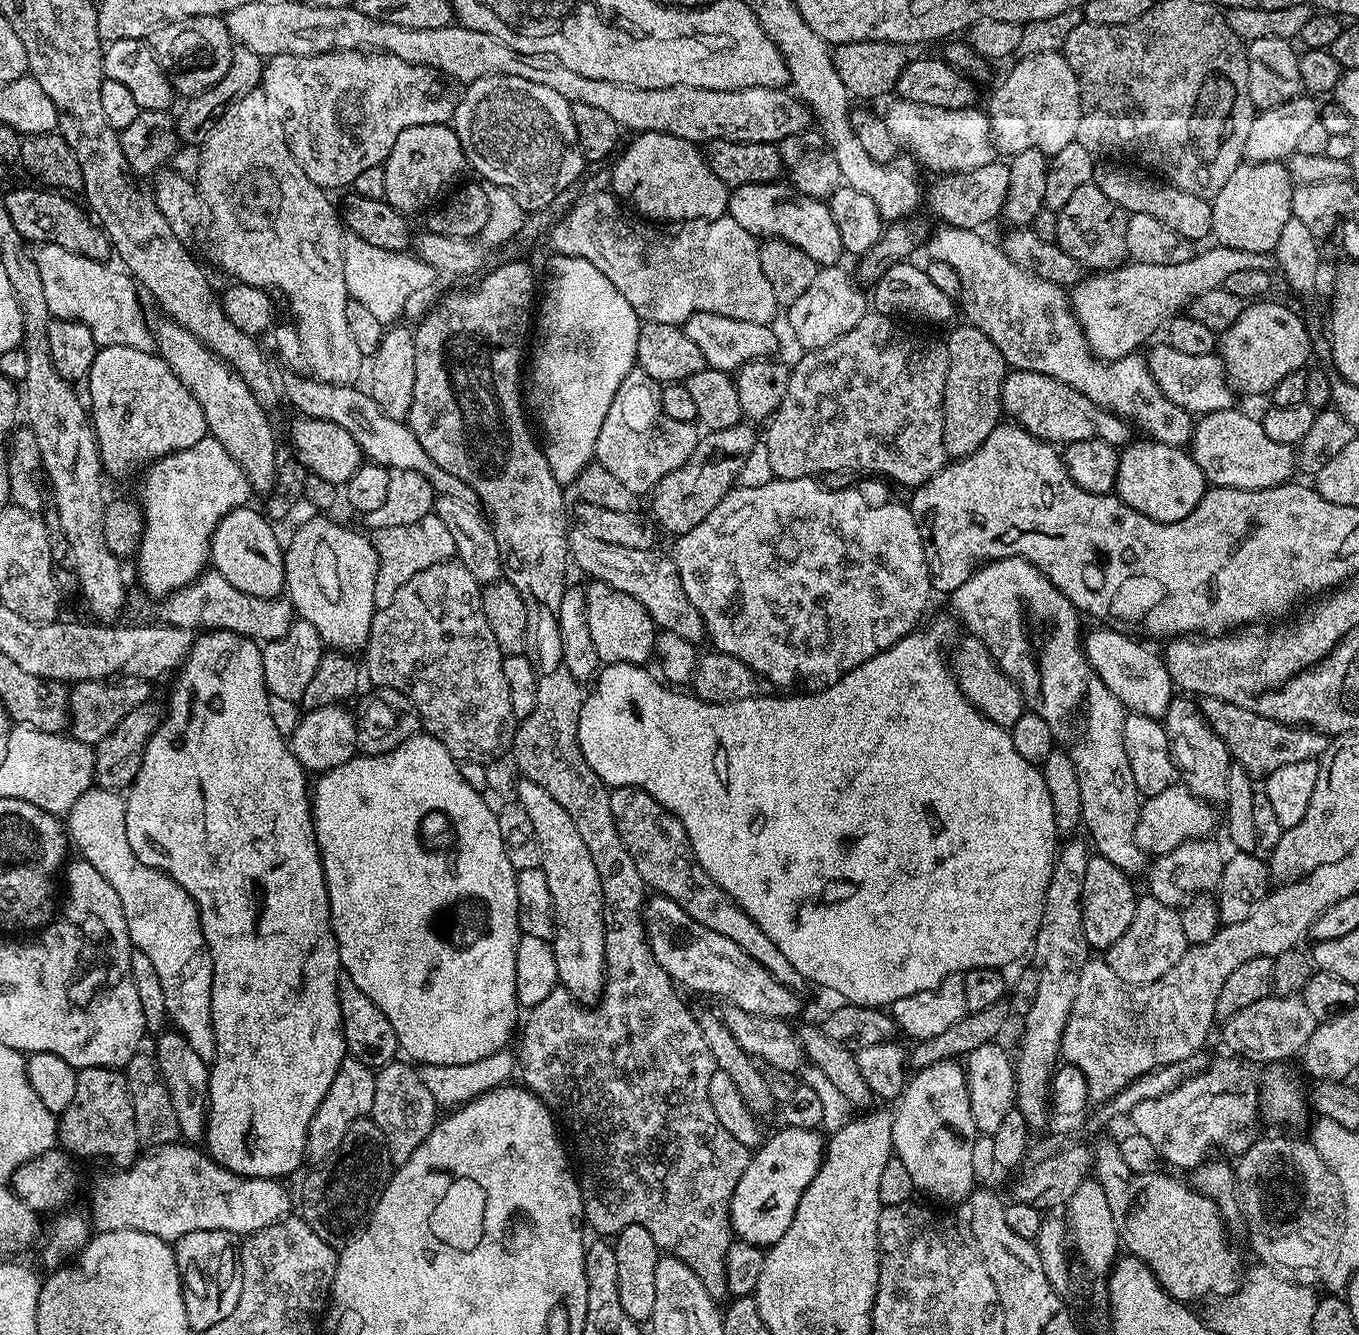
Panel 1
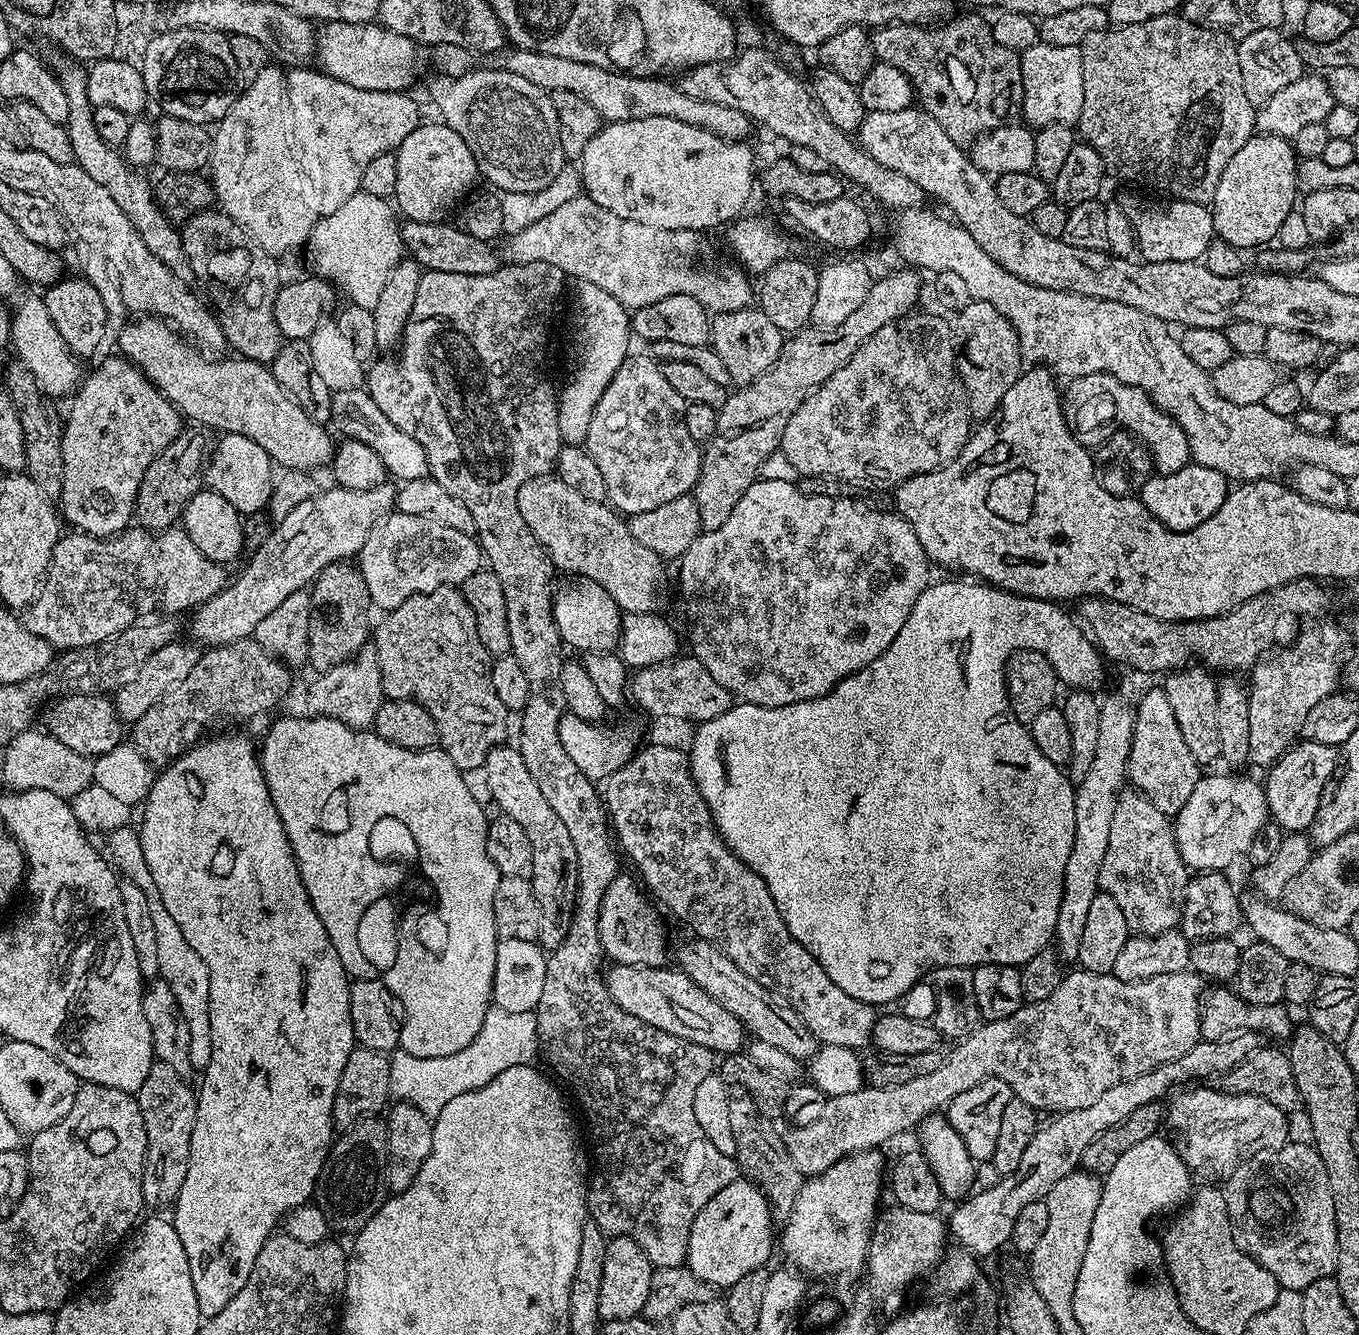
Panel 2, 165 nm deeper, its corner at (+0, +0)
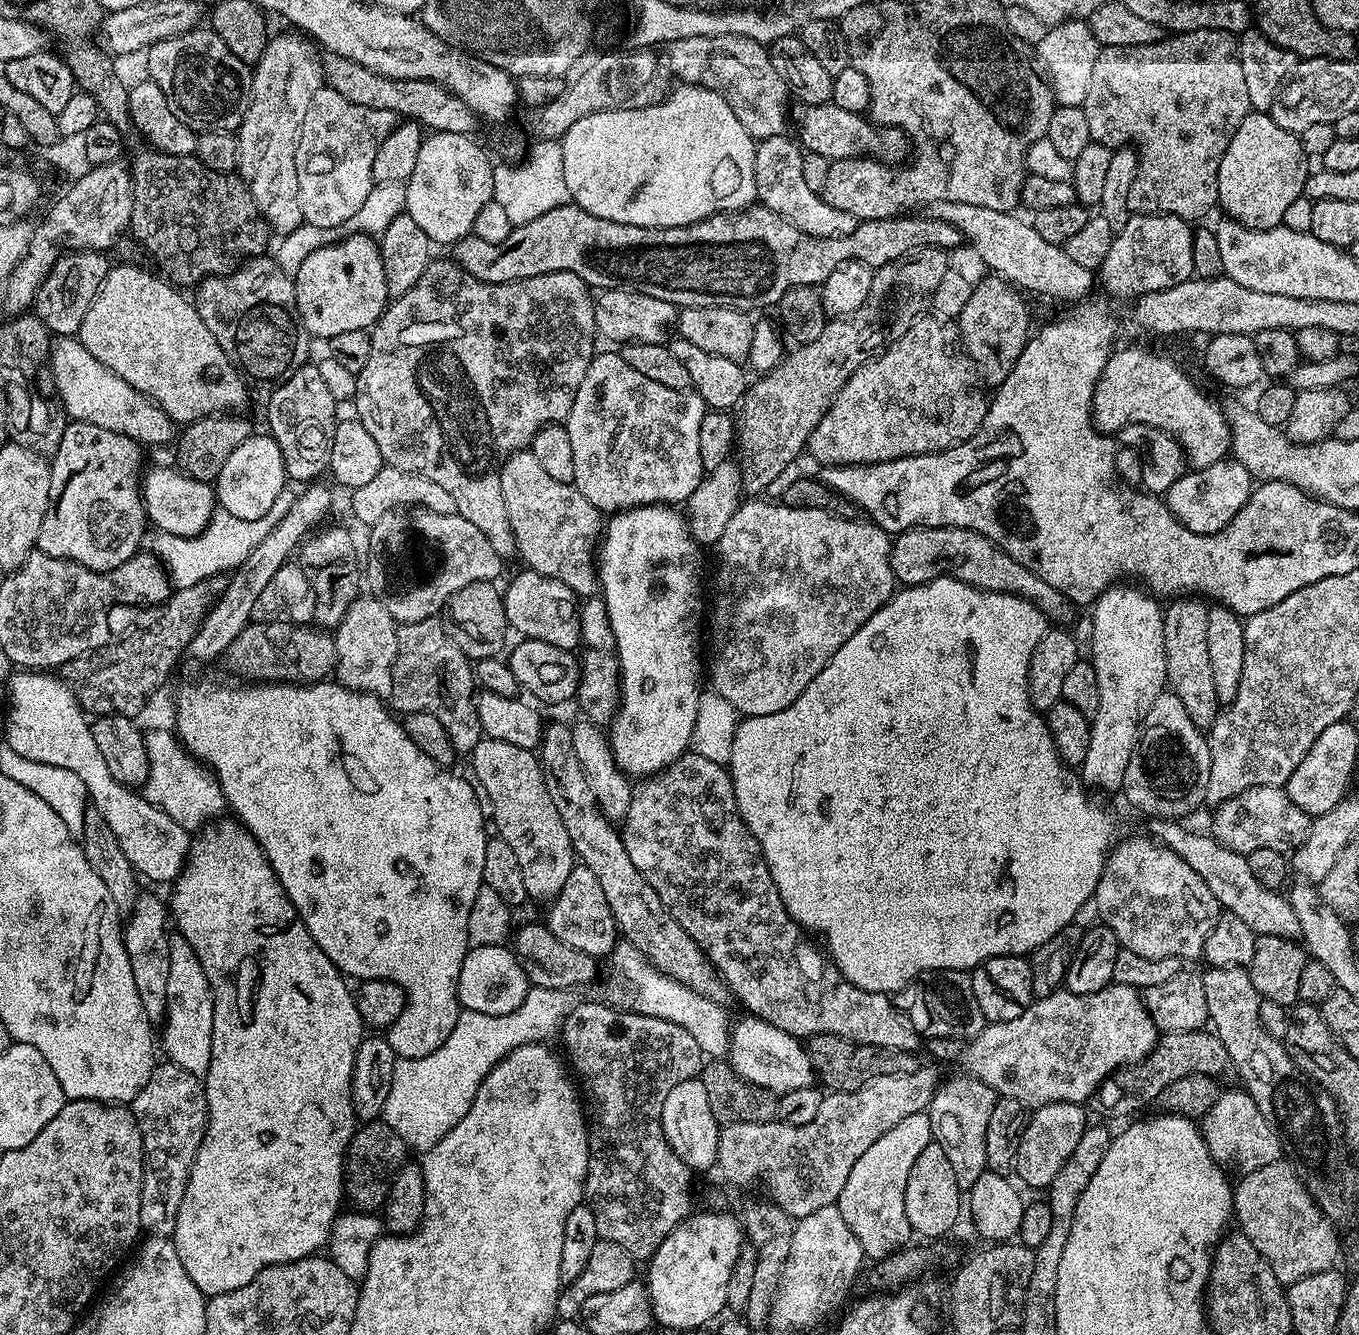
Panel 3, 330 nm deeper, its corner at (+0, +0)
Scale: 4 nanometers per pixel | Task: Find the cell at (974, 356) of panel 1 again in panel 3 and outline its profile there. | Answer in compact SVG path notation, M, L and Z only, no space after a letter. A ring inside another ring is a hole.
M984 274L972 285L972 293L962 310L958 327L968 357L976 363L976 371L980 373L985 385L999 386L1014 370L1014 362L1018 362L1018 354L1028 344L1028 306L1019 291L999 274Z

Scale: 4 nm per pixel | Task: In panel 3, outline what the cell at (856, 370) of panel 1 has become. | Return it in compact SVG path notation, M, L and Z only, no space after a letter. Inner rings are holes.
M931 314L921 315L902 338L891 341L883 351L863 364L848 379L846 386L842 386L822 422L814 426L814 434L808 439L807 455L813 461L816 459L820 466L877 464L903 456L921 456L957 448L978 431L986 418L990 400L984 397L983 390L982 377L976 371L976 363L968 357L959 327Z

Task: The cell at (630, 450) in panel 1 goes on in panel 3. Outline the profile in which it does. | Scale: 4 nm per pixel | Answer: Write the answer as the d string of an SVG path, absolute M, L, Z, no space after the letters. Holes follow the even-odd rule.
M619 351L603 352L593 356L590 366L586 370L586 378L582 378L582 386L578 386L578 394L574 394L574 406L570 406L570 414L566 421L566 427L570 434L570 446L574 453L572 484L580 491L582 498L586 498L586 502L590 502L604 514L615 514L625 508L644 508L647 504L683 505L690 498L690 494L694 494L694 490L698 490L700 481L706 475L702 466L702 453L698 450L698 430L702 426L702 418L706 411L703 398L695 390L687 392L670 390L670 386L661 386L659 382L654 382L651 378L638 374L638 370L626 366Z

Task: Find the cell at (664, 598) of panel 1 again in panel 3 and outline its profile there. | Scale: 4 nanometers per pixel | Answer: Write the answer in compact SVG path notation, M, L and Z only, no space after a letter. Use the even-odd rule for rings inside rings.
M530 450L515 452L500 467L502 502L506 502L506 514L510 514L510 526L514 530L519 559L524 559L531 571L546 574L546 578L558 578L566 582L577 597L587 598L598 592L598 545L602 539L602 513L572 484L558 482L546 474L546 469L534 458Z

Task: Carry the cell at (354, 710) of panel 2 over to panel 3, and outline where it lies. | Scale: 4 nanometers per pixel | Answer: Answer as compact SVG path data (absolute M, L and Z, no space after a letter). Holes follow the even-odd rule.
M361 594L346 610L342 622L334 630L336 638L335 679L359 692L369 692L371 696L388 698L392 695L392 667L398 654L398 625L396 620L371 594Z

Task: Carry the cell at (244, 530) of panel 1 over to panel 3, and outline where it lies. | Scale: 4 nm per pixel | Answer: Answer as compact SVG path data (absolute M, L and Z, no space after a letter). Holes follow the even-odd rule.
M152 468L143 473L144 515L150 521L151 527L153 524L154 529L166 534L197 535L211 522L211 516L218 508L216 493L211 483L196 480L187 472L172 468Z

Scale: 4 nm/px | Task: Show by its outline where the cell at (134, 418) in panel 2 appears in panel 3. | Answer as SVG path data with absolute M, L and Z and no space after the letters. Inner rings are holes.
M86 422L65 423L62 442L50 460L50 502L46 510L46 518L42 518L42 530L38 530L36 548L41 552L45 552L47 556L53 556L59 560L73 560L74 563L86 566L95 572L114 570L118 566L122 566L122 562L126 562L130 557L137 555L141 551L140 543L144 540L144 524L146 528L140 452L142 452L142 445L138 441L130 439L129 436L118 434L114 430L102 430L102 426L90 426Z

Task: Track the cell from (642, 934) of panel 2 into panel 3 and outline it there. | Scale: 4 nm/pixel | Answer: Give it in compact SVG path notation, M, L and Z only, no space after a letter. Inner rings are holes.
M583 866L573 867L570 878L566 878L566 884L547 908L548 929L562 942L566 942L566 946L582 950L582 954L590 954L597 958L607 957L616 947L616 919L610 910L610 902L606 902L606 894L602 894L602 886L598 883L594 870Z

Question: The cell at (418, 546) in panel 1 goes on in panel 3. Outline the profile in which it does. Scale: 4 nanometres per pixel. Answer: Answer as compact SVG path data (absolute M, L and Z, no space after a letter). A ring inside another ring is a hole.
M409 506L387 512L382 520L371 525L366 556L366 588L396 620L397 625L433 619L448 599L470 582L495 581L500 572L502 557L490 546L490 541L474 522L459 514L438 514L429 508Z

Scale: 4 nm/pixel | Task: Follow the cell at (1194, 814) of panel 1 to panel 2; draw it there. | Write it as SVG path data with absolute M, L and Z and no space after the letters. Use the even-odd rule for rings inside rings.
M1240 774L1228 775L1232 776L1201 775L1198 786L1194 786L1186 806L1182 806L1182 810L1174 818L1178 854L1182 854L1185 866L1197 873L1218 872L1227 869L1227 864L1234 863L1239 856L1241 859L1247 853L1250 842L1254 842L1258 830L1262 830L1262 826L1270 820L1263 787L1252 780L1243 780Z

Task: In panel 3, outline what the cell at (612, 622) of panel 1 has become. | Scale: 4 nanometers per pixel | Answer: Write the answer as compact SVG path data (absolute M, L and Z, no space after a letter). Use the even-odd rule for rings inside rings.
M523 570L503 589L504 609L508 627L513 633L529 640L550 642L550 646L576 650L581 647L580 638L580 605L576 592L558 582L558 578L546 578L531 570Z

